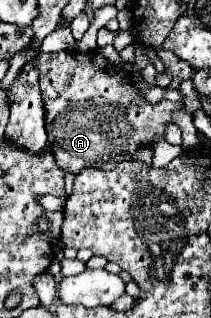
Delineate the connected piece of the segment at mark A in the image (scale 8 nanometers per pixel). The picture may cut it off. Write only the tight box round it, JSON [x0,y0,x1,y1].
[35,52,183,174]

